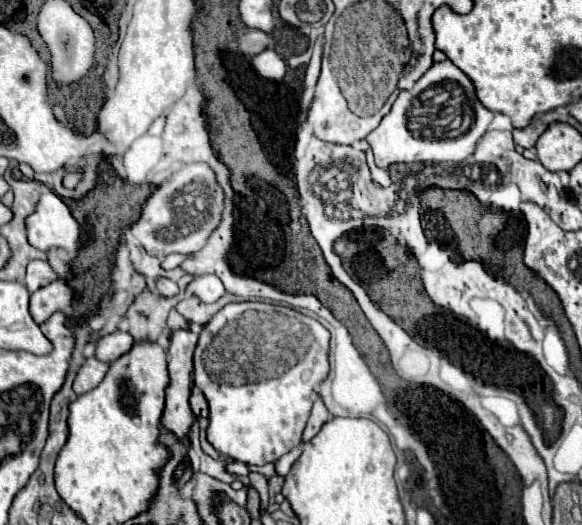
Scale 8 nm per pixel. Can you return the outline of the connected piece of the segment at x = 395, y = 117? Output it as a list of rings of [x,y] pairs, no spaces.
[[[449,60],[433,64],[411,90],[401,90],[389,114],[383,116],[379,126],[369,132],[367,140],[373,148],[375,164],[383,170],[393,164],[413,162],[449,162],[461,164],[475,150],[481,136],[489,130],[493,114],[479,104],[475,88],[455,64]]]

